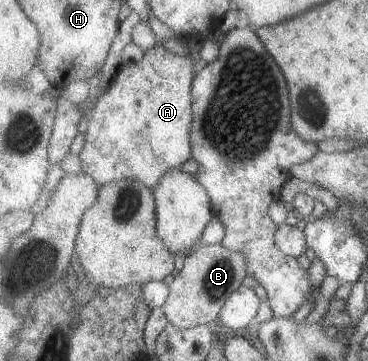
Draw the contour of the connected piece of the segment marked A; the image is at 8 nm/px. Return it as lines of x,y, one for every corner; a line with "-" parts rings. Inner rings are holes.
155,45
145,52
138,62
123,63
117,69
110,88
96,100
89,113
85,141
80,160
83,172
91,175
102,188
108,182
138,180
148,189
154,190
164,174
178,169
192,157
192,84
194,60
189,55
178,56
166,50
162,45

